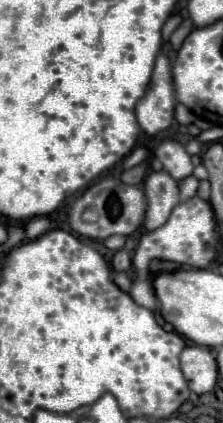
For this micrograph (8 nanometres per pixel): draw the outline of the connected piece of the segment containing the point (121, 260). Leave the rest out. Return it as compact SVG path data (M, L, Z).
M120 250L120 252L114 254L114 258L112 258L112 266L114 266L116 272L130 272L130 270L132 270L130 254L126 254L124 250Z

